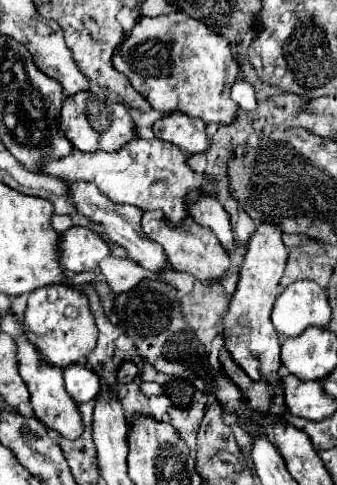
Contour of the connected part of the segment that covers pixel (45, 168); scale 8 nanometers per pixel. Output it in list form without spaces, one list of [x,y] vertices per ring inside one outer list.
[[[137,138],[133,140],[133,144],[121,148],[121,152],[85,154],[73,150],[65,158],[45,158],[39,168],[39,174],[53,176],[65,182],[77,182],[77,180],[95,182],[97,188],[115,203],[131,204],[141,210],[159,208],[165,212],[165,218],[169,218],[169,222],[181,224],[189,214],[185,204],[185,194],[191,190],[209,190],[213,186],[213,180],[205,174],[203,176],[195,174],[185,158],[187,156],[169,142],[163,142],[159,138],[155,140]]]

